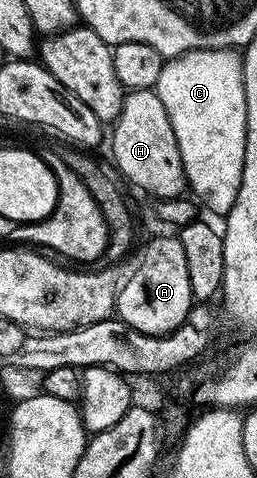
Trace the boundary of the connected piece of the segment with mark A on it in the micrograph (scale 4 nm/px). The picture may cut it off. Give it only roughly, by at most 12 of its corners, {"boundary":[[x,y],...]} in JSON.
{"boundary":[[178,235],[143,249],[115,297],[131,328],[164,336],[193,306]]}

